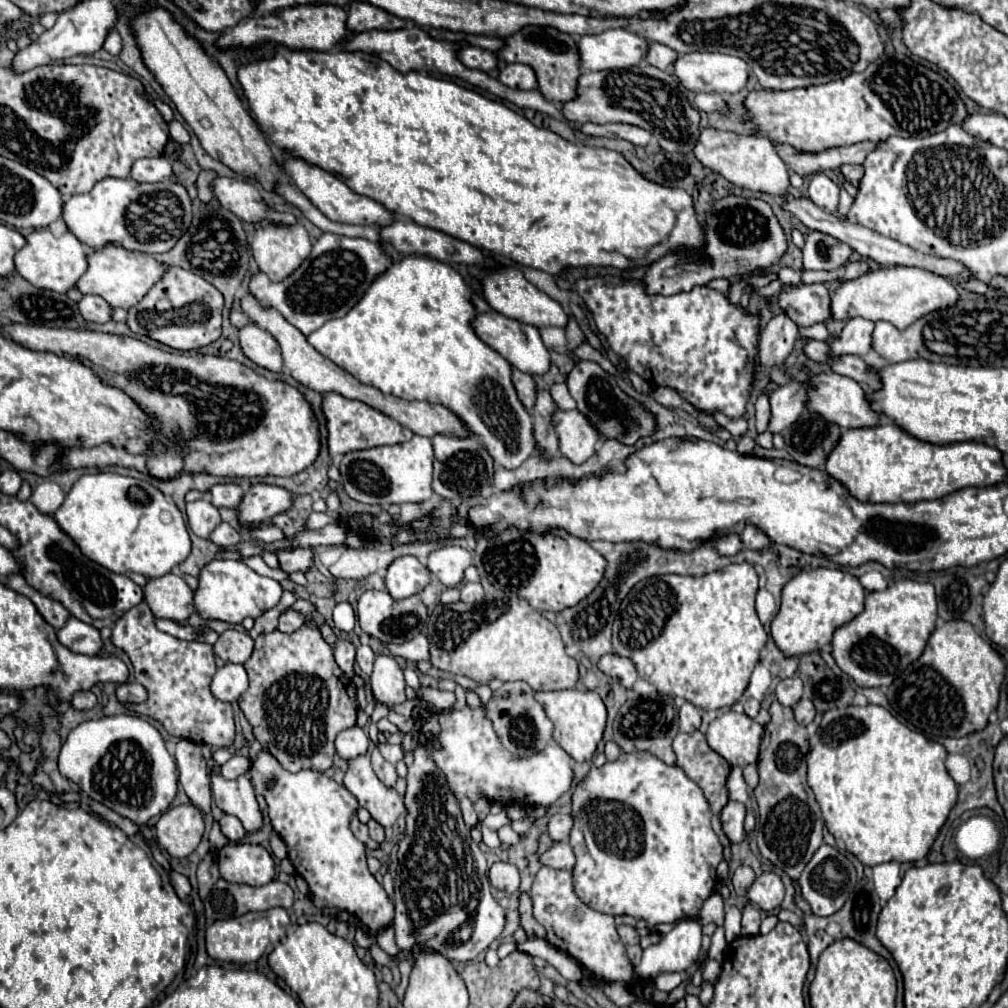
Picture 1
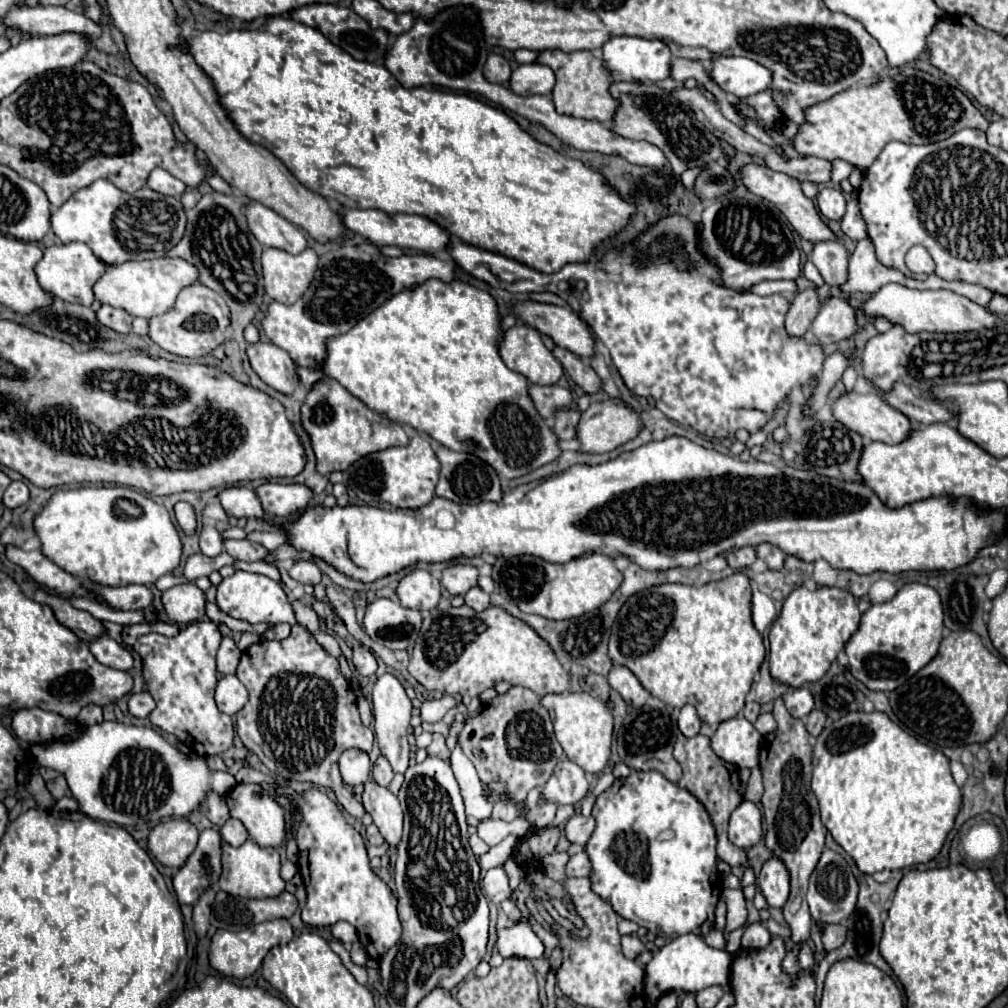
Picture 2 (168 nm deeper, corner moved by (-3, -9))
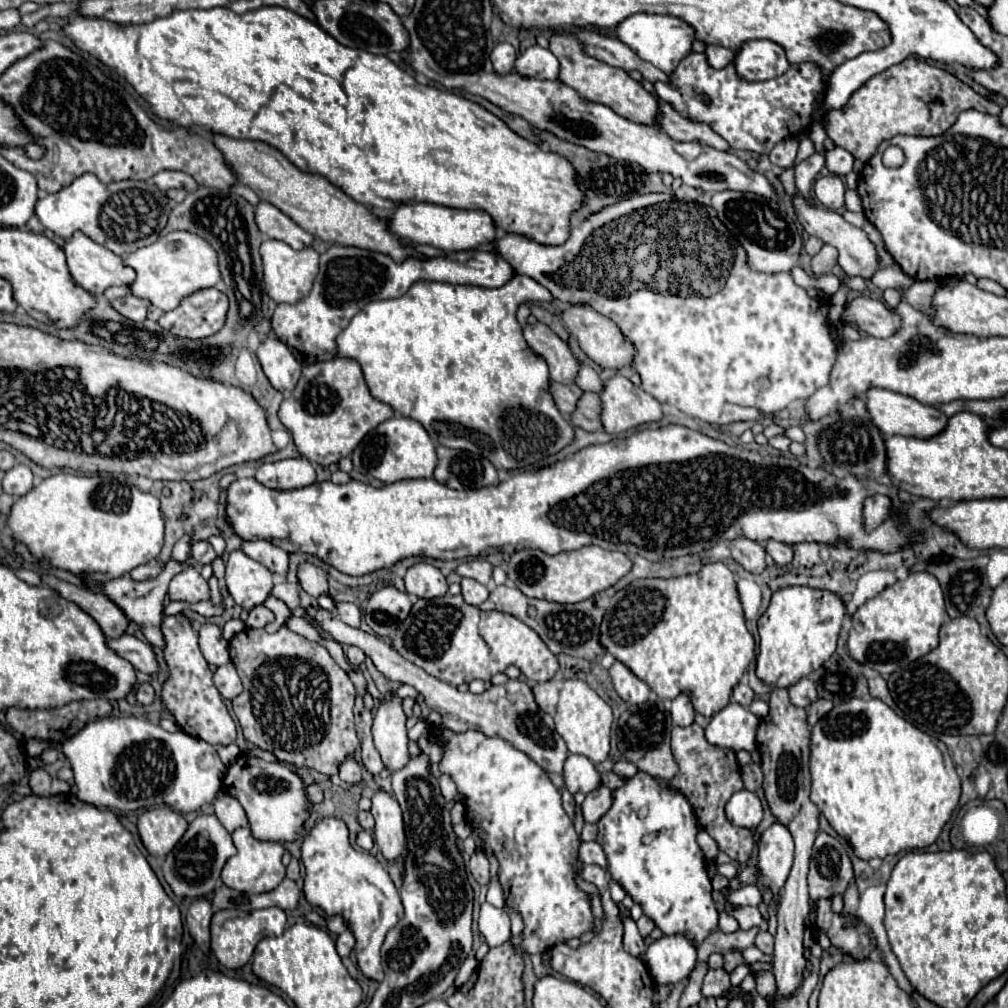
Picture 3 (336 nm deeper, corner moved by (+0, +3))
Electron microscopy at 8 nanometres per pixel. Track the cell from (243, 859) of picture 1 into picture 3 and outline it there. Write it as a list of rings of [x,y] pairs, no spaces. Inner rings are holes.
[[[237,828],[233,832],[233,844],[237,848],[237,854],[225,862],[221,872],[225,886],[247,894],[263,894],[275,890],[281,884],[281,880],[285,878],[285,866],[281,864],[285,848],[279,842],[259,842],[253,838],[249,828]]]

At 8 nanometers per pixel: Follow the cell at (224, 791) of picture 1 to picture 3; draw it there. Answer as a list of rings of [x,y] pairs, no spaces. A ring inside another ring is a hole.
[[[241,754],[239,760],[227,768],[223,790],[241,802],[247,812],[251,832],[257,840],[295,842],[303,834],[305,820],[309,818],[311,800],[307,798],[307,784],[297,772],[291,770],[291,766],[273,764],[257,756]]]

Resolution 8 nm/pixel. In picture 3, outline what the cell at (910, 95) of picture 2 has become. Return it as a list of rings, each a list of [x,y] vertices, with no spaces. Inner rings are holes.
[[[907,58],[885,72],[869,78],[847,102],[845,110],[827,114],[825,126],[829,138],[849,150],[861,162],[867,162],[883,140],[897,134],[907,136],[939,136],[949,130],[963,110],[981,110],[985,114],[1001,114],[1001,106],[977,94],[943,68],[931,66],[925,60]]]

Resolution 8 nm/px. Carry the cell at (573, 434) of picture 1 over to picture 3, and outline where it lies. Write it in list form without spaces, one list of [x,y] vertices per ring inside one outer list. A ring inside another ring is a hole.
[[[615,374],[605,382],[601,402],[603,402],[601,420],[605,432],[609,434],[619,434],[641,424],[659,422],[663,418],[661,404],[651,394],[645,394],[643,388],[635,386],[629,378],[621,374]]]

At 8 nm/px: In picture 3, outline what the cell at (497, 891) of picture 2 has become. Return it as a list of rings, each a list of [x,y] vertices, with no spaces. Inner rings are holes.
[[[475,850],[471,860],[469,860],[469,870],[473,874],[473,878],[479,884],[487,884],[489,882],[489,860],[481,850]]]

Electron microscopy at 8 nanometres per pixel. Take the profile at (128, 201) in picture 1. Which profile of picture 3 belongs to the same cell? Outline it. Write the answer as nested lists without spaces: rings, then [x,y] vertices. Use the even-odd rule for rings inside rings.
[[[83,174],[75,178],[67,188],[45,194],[35,202],[35,214],[45,230],[69,240],[75,230],[89,236],[93,242],[123,256],[141,246],[153,244],[167,224],[171,204],[165,192],[157,186],[137,180],[121,180],[103,184],[95,174]]]

